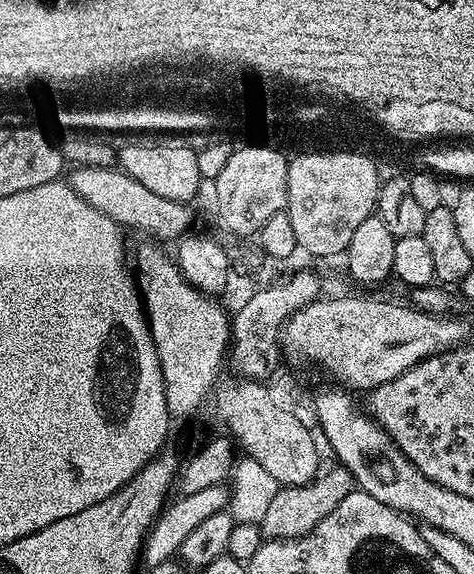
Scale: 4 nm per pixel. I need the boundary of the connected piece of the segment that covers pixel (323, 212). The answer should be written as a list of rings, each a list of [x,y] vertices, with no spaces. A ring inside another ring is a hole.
[[[310,151],[290,161],[284,212],[292,219],[292,227],[296,230],[296,243],[303,254],[311,253],[314,257],[334,257],[337,253],[338,256],[345,254],[348,243],[352,243],[352,235],[356,232],[356,227],[360,227],[364,219],[372,216],[377,204],[377,160],[365,161],[362,157],[352,156],[322,157],[317,151]]]

